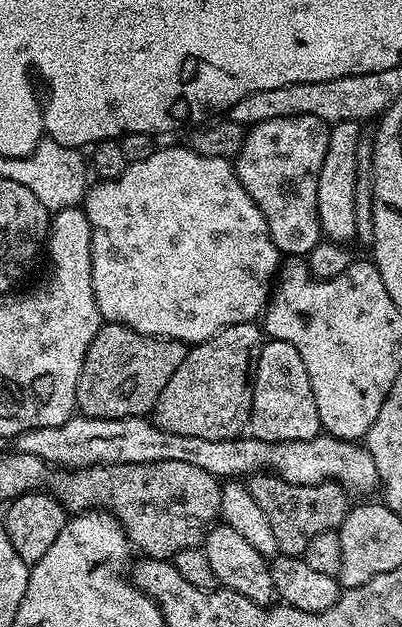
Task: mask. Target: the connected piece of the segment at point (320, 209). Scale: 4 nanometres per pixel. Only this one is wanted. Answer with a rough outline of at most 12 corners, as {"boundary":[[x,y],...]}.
{"boundary":[[361,123],[329,129],[319,169],[322,236],[348,244],[355,233],[355,165]]}

